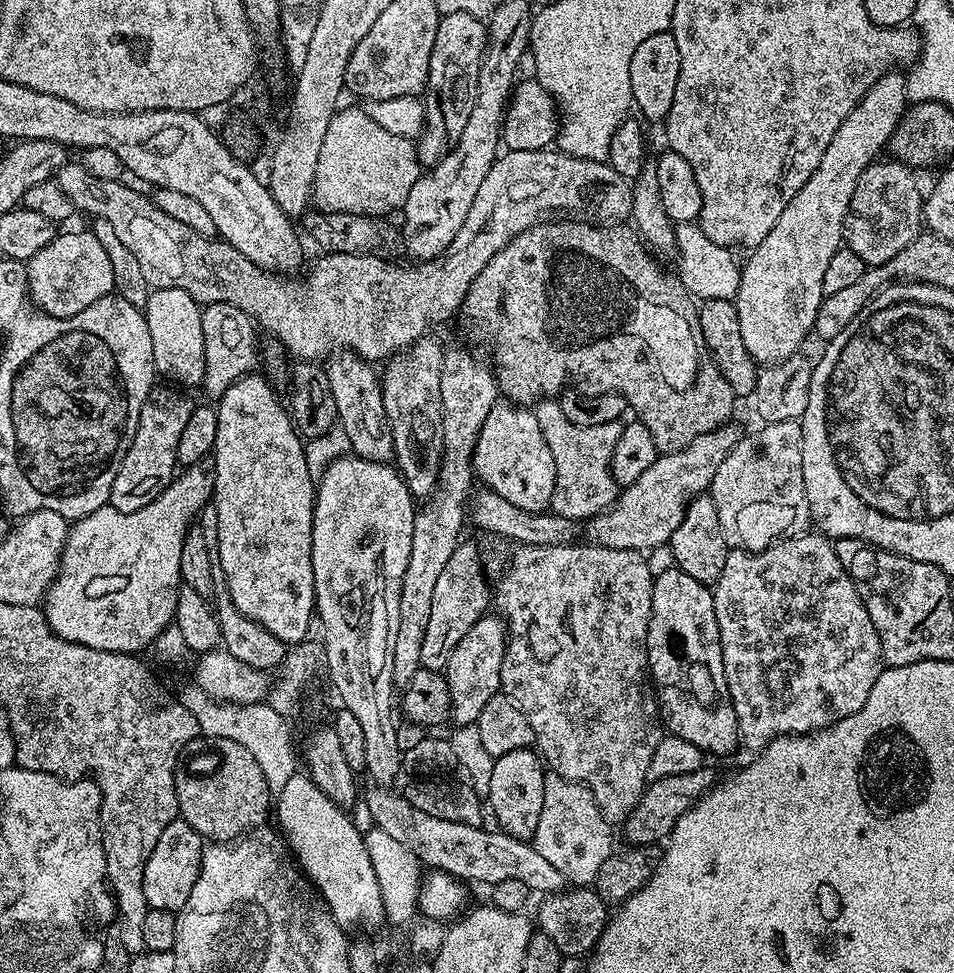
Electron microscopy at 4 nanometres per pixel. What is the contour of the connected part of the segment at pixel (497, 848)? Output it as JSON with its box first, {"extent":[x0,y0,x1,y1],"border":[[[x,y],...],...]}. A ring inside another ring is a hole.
{"extent":[366,784,565,894],"border":[[[376,784],[367,792],[366,808],[372,822],[414,853],[423,867],[449,873],[464,882],[480,882],[485,886],[513,879],[522,882],[533,893],[551,894],[565,889],[564,876],[529,841],[520,840],[503,830],[492,832],[479,825],[434,818],[424,810],[419,810],[401,793],[398,795],[390,791]]]}

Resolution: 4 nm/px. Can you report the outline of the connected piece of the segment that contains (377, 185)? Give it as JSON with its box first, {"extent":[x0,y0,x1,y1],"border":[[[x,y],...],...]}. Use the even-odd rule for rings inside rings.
{"extent":[314,107,422,217],"border":[[[341,107],[330,118],[322,154],[318,154],[314,204],[325,212],[349,212],[383,217],[383,212],[403,209],[414,182],[422,175],[416,144],[384,130],[361,108]]]}

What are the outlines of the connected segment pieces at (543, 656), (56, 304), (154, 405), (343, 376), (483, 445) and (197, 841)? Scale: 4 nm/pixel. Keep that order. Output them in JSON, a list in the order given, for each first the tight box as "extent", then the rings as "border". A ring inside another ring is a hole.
[{"extent":[494,542,662,822],"border":[[[573,542],[558,546],[534,546],[533,544],[516,544],[512,557],[504,568],[504,577],[494,584],[494,604],[502,611],[506,621],[508,645],[502,658],[502,674],[500,675],[500,692],[510,698],[526,714],[526,722],[530,722],[535,747],[545,765],[567,780],[576,780],[586,784],[594,794],[594,802],[598,802],[598,810],[610,822],[623,822],[628,819],[640,801],[640,795],[649,783],[648,767],[650,758],[654,758],[654,749],[658,747],[662,735],[660,706],[650,679],[648,670],[648,627],[652,617],[652,581],[647,559],[637,550],[618,550],[604,548],[595,542]]]},{"extent":[26,230,116,318],"border":[[[91,230],[84,232],[64,232],[61,231],[38,254],[34,254],[26,264],[28,270],[28,294],[31,303],[45,316],[54,318],[70,318],[74,314],[82,314],[86,306],[94,306],[98,298],[113,295],[116,283],[114,282],[114,270],[110,270],[110,258],[106,258],[106,250],[102,242]]]},{"extent":[108,387,194,512],"border":[[[153,387],[152,393],[146,398],[142,414],[138,414],[138,430],[134,434],[134,442],[130,442],[130,450],[126,450],[122,466],[118,466],[114,486],[110,486],[108,504],[123,512],[133,512],[142,510],[142,506],[150,506],[150,502],[154,502],[154,498],[158,498],[158,494],[162,494],[162,490],[170,486],[178,472],[178,438],[182,438],[182,429],[190,418],[194,401],[187,396],[187,391],[179,387],[160,387]]]},{"extent":[326,350,392,464],"border":[[[344,350],[341,356],[333,355],[332,361],[326,364],[330,392],[337,407],[339,427],[346,432],[350,440],[351,451],[363,460],[373,460],[379,464],[391,461],[392,427],[388,425],[388,415],[384,409],[384,390],[381,377],[369,361],[363,360],[351,350]]]},{"extent":[472,402,554,512],"border":[[[508,402],[497,403],[490,410],[478,434],[472,466],[485,489],[506,498],[514,506],[527,512],[543,512],[551,505],[554,494],[554,454],[542,438],[535,411]]]},{"extent":[142,818,205,913],"border":[[[178,818],[174,822],[170,822],[170,826],[166,826],[166,830],[162,830],[158,843],[154,845],[154,851],[146,862],[146,870],[142,874],[142,890],[146,894],[149,908],[177,913],[182,906],[186,906],[186,898],[190,898],[190,890],[194,890],[194,882],[198,882],[205,847],[204,837],[198,835],[185,820]]]}]

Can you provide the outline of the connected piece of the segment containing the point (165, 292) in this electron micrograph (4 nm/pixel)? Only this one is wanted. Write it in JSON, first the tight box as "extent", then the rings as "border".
{"extent":[144,288,205,388],"border":[[[180,288],[153,289],[149,293],[144,313],[153,343],[157,375],[186,388],[201,385],[205,374],[205,342],[202,337],[200,305]]]}

